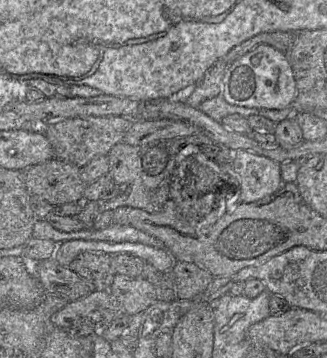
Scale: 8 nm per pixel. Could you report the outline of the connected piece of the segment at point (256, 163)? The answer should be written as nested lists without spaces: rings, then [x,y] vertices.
[[[247,150],[233,151],[231,164],[239,181],[239,199],[251,203],[277,192],[283,185],[280,163]]]

